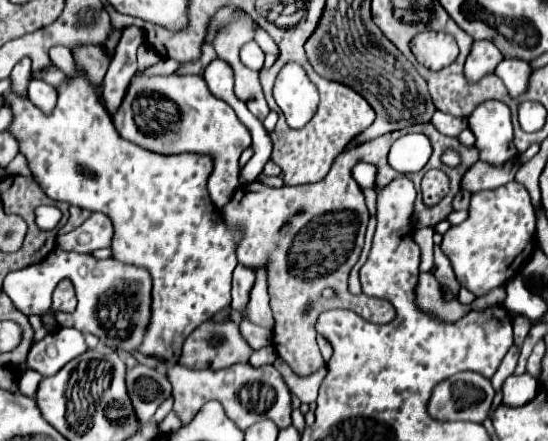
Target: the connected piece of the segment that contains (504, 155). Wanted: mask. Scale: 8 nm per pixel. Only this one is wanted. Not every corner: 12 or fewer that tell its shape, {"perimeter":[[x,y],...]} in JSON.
{"perimeter":[[485,101],[469,117],[481,159],[515,159],[509,107]]}

